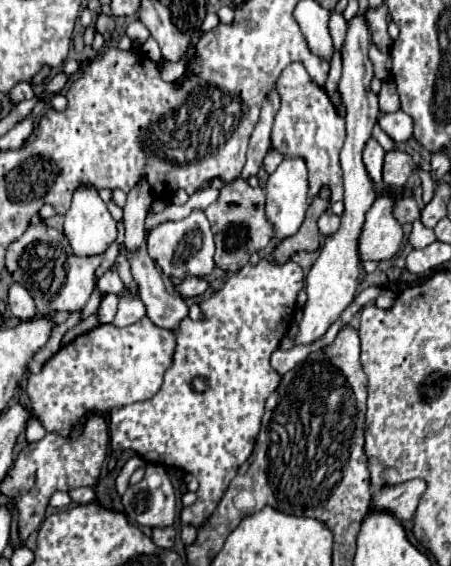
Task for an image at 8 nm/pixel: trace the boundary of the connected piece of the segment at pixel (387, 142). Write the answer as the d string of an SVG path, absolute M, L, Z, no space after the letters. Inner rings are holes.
M375 123L373 125L373 137L381 143L381 147L385 149L385 151L393 151L395 149L395 143L393 143L393 139L391 137L387 137L383 131L381 131L381 127Z

